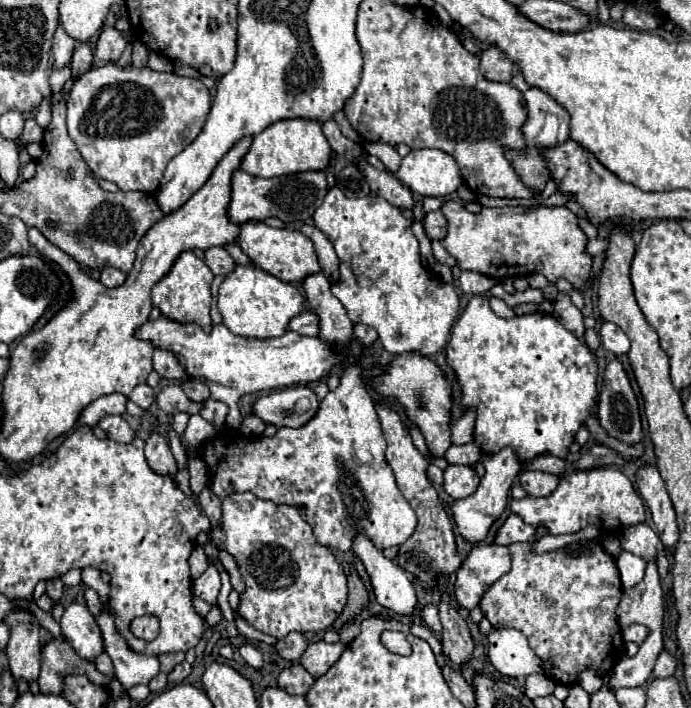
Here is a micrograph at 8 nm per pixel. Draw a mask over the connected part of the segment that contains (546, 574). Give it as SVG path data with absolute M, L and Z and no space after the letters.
M533 542L509 544L507 548L511 552L511 570L495 580L495 584L487 588L479 602L479 608L483 610L483 616L491 622L491 626L515 628L523 632L529 640L531 650L535 652L535 656L539 656L545 676L557 684L577 684L579 674L585 670L593 670L597 676L609 674L625 656L625 642L621 638L621 626L617 624L615 616L615 610L623 596L623 586L611 554L601 544L599 548L591 548L591 552L583 552L583 556L569 556L567 548L535 554Z

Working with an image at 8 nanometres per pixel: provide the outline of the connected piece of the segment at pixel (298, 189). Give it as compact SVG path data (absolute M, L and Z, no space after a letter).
M235 170L231 178L231 202L227 206L227 216L235 224L249 220L279 218L283 222L309 222L313 212L323 204L327 194L325 172L299 172L281 178L253 178L243 170Z

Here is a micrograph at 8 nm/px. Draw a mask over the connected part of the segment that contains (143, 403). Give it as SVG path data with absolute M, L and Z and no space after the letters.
M139 384L129 394L129 400L133 400L137 406L141 406L141 408L147 410L153 404L153 400L155 400L155 390L149 384Z

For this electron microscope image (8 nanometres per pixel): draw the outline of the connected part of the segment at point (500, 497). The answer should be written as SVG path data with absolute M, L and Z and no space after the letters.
M509 446L501 448L495 454L485 454L483 456L483 464L485 464L485 476L481 478L481 482L477 486L477 492L471 494L471 496L467 496L467 498L463 498L463 500L457 500L451 506L459 534L463 538L471 540L471 542L479 542L479 540L483 540L487 536L491 524L505 510L505 506L507 506L507 494L509 494L509 490L513 486L515 476L521 470L521 462L519 462L515 450L509 448Z

